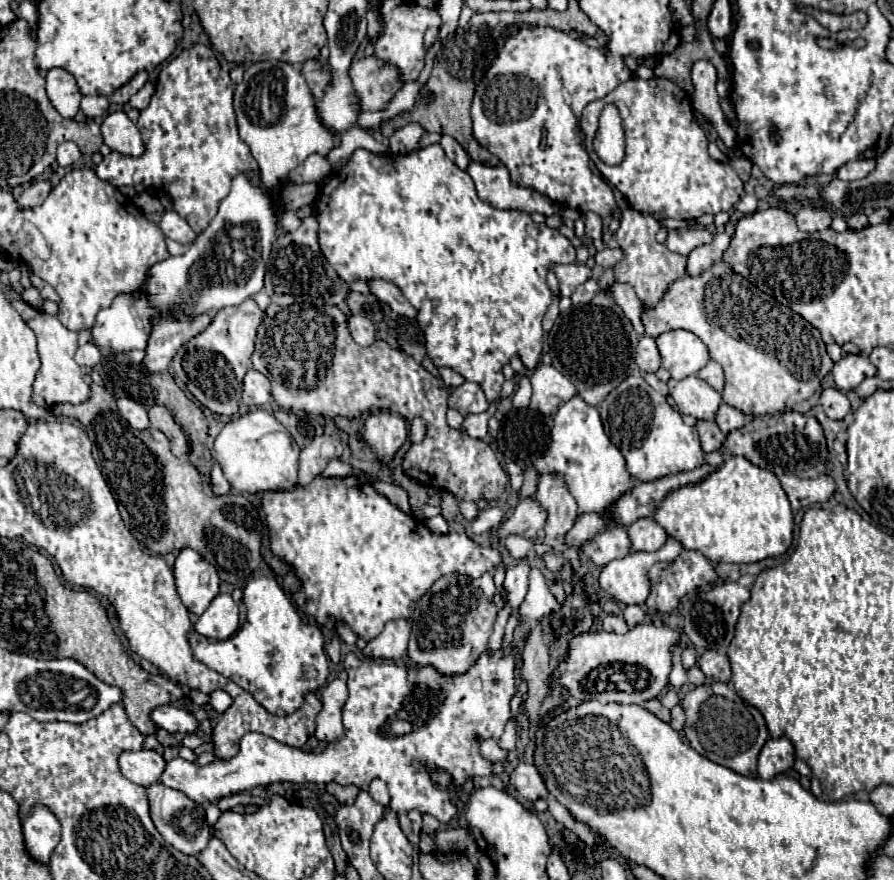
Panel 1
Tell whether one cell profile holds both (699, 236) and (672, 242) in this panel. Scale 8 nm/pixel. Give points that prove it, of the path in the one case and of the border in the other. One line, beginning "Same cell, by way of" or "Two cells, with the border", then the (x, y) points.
Same cell, by way of (680, 244)

